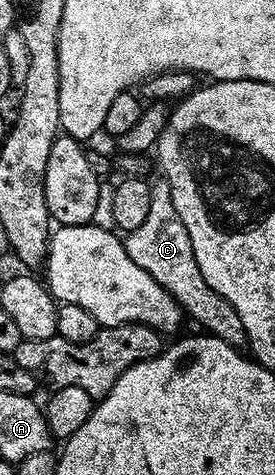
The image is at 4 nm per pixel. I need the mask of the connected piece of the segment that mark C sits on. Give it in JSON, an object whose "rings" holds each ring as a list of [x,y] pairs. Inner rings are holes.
{"rings":[[[164,177],[153,180],[148,217],[138,229],[125,236],[124,242],[132,261],[144,269],[148,277],[155,279],[181,305],[183,312],[202,326],[199,328],[203,332],[220,337],[220,341],[237,348],[247,342],[240,313],[204,281],[204,273],[200,273],[200,265],[196,265],[196,253],[192,253],[192,237],[188,237],[188,229],[184,229],[184,221],[180,221],[180,213],[176,213],[176,205],[172,205],[172,193]]]}

